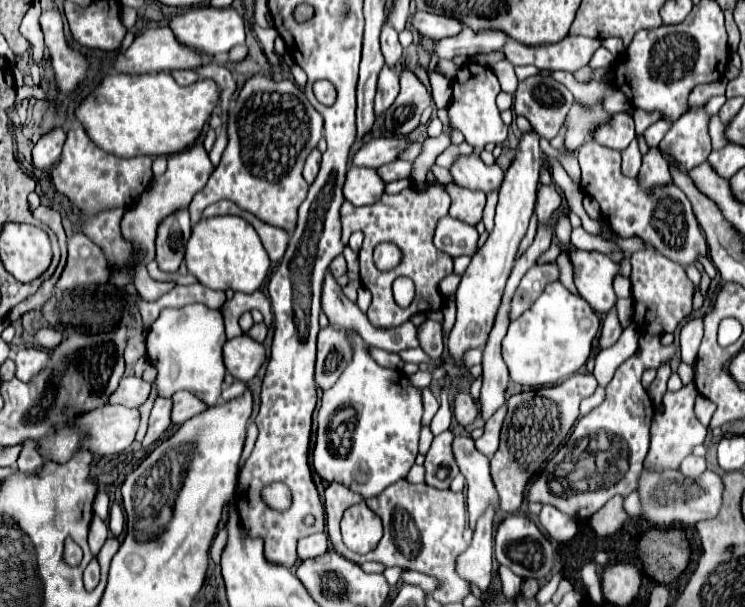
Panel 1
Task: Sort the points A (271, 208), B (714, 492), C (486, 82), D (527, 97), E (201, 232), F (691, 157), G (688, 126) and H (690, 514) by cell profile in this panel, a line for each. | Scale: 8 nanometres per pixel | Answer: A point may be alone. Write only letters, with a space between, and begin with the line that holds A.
A
B H
C
D
E
F G

